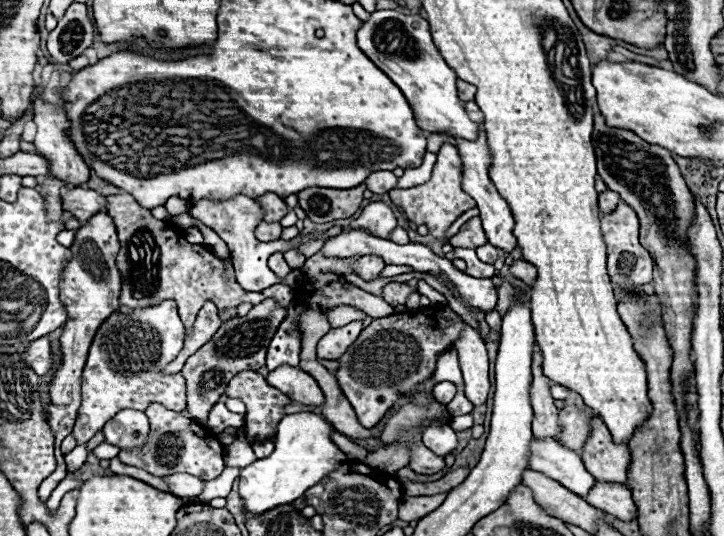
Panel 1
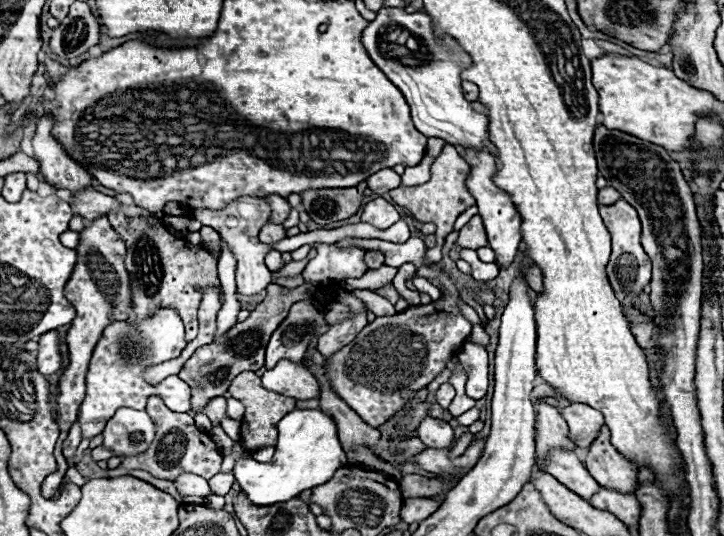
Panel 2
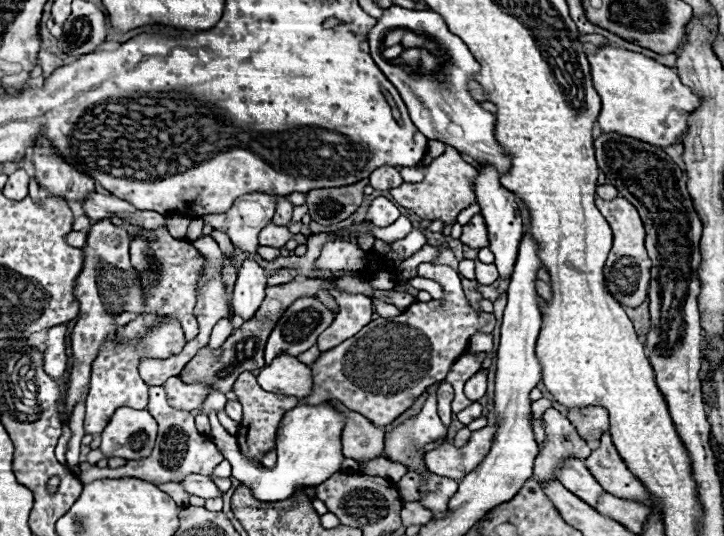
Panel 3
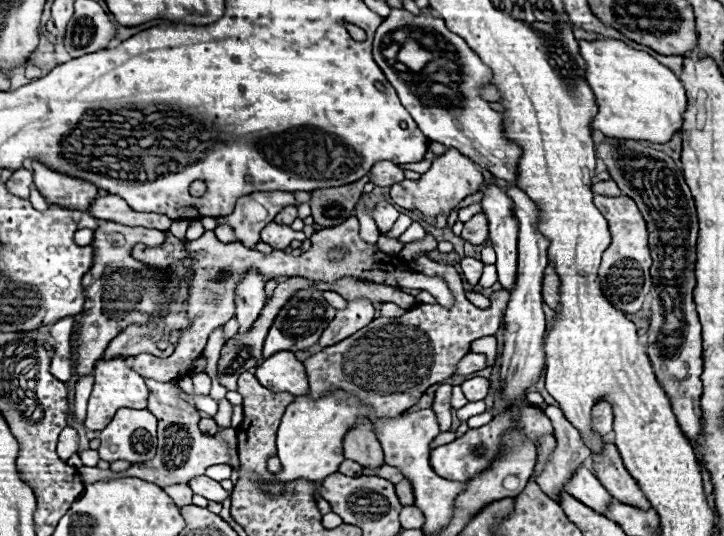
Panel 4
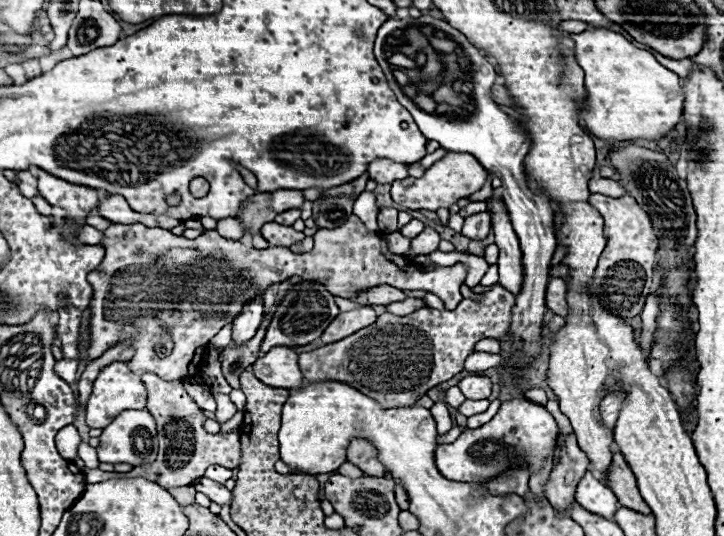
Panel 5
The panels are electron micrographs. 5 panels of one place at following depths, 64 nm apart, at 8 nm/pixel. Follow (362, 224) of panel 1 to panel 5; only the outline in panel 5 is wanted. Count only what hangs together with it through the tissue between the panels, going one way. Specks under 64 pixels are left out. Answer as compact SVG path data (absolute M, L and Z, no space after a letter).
M380 208L378 226L384 234L396 231L398 229L398 210L396 208Z

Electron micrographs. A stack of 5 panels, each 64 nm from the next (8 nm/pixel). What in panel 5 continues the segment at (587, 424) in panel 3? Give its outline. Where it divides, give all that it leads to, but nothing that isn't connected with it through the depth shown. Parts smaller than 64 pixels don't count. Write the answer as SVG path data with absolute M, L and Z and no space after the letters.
M614 390L614 392L608 392L602 402L600 402L600 414L602 414L602 420L608 428L612 428L618 420L618 414L622 410L622 404L626 400L626 392L622 390Z

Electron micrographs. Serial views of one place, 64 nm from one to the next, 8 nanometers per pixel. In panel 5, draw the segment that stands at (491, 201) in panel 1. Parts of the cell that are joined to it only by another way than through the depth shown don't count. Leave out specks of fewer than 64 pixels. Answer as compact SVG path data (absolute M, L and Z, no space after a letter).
M488 202L488 212L492 214L492 228L494 228L496 244L500 248L500 256L498 256L500 284L512 294L518 294L524 282L522 252L520 252L518 236L514 234L510 216L500 202Z

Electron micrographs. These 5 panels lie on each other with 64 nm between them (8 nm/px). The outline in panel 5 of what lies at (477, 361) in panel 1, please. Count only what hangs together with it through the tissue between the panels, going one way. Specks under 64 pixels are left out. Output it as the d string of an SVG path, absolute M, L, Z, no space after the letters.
M466 376L464 380L460 380L458 388L462 390L462 394L470 400L482 400L488 398L492 392L492 380L488 376Z

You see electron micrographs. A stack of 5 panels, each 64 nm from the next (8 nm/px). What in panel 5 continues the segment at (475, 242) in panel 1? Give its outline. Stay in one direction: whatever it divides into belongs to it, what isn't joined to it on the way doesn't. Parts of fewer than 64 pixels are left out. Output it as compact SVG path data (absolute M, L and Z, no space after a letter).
M488 212L468 216L462 228L462 234L468 236L470 240L484 240L490 232L490 224L492 224L492 216Z

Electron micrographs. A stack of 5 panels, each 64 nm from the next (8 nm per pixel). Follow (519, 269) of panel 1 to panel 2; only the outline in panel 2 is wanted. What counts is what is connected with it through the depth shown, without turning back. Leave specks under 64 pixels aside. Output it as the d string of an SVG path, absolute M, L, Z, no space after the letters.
M532 266L532 270L526 272L526 280L528 280L532 290L542 292L542 270L538 266Z

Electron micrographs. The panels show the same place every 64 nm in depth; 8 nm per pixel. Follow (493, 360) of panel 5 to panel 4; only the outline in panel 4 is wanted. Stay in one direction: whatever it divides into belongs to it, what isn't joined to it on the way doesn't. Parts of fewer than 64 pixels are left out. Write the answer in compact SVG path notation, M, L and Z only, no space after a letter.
M468 353L458 363L457 370L453 376L468 375L486 367L486 356L484 354Z

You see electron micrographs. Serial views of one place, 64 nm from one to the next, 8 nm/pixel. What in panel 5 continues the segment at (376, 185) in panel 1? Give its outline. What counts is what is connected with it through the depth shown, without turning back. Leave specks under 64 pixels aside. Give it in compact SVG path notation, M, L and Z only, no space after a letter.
M378 158L368 166L368 174L378 184L390 184L394 180L408 176L408 166L400 162L392 162L388 158Z

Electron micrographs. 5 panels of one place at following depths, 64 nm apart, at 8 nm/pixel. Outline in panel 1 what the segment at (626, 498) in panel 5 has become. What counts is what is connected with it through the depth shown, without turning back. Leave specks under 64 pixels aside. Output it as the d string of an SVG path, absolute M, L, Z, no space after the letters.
M600 418L592 422L592 438L588 438L582 460L586 470L596 480L616 482L628 486L628 466L630 466L630 452L624 444L614 444L606 424Z

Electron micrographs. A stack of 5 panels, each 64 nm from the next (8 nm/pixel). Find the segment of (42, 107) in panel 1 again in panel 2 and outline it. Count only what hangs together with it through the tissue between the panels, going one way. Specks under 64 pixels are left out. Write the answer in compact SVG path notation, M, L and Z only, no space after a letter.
M44 116L36 124L38 130L32 138L32 146L34 158L40 162L38 176L42 176L46 184L58 190L70 190L72 194L88 190L92 184L92 176L80 164L76 164L52 136L52 120Z

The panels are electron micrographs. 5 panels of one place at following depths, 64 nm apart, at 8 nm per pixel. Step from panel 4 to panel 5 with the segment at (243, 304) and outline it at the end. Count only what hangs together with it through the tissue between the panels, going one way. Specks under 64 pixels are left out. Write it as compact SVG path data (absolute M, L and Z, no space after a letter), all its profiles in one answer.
M258 296L256 300L248 302L244 306L244 310L240 312L240 318L234 320L232 324L232 346L244 346L244 342L252 340L256 330L260 328L264 316L264 306L262 306L262 298Z

